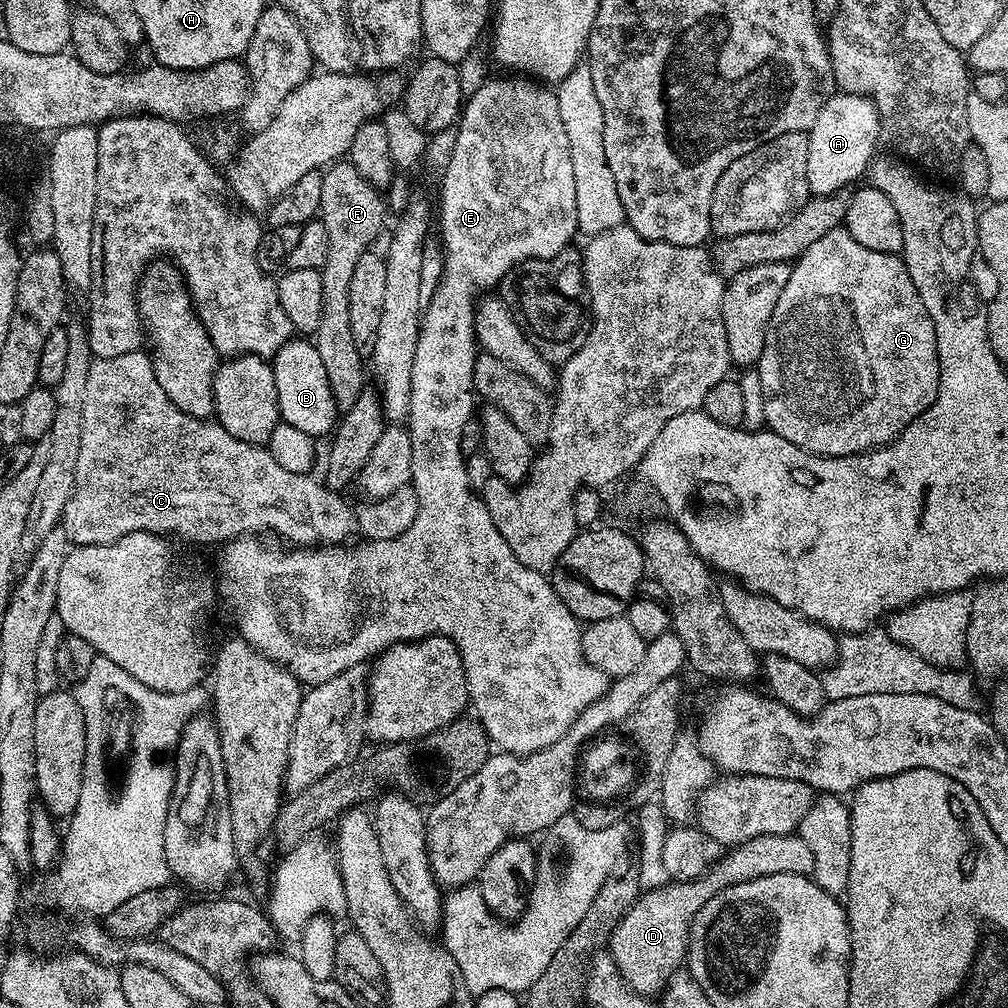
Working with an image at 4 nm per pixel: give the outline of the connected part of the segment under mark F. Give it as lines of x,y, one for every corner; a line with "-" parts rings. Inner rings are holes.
333,162
323,169
323,173
318,218
326,226
326,234
330,234
330,251
326,253
326,266
320,269
324,310
314,334
314,343
322,358
322,366
326,366
326,378
330,378
330,390
336,399
336,407
347,410
365,391
364,368
366,372
365,361
358,354
358,346
354,346
354,334
348,321
351,282
358,262
369,255
368,247
379,238
384,219
390,212
385,197
380,197
381,189
364,178
351,162

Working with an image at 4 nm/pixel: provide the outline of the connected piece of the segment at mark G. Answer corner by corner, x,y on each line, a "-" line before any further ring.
843,226
822,234
822,238
814,242
814,246
810,246
795,258
790,282
786,282
786,290
782,290
778,306
774,306
774,314
768,323
766,342
758,361
759,368
760,392
764,395
764,420
768,423
765,425
774,434
786,438
786,442
813,452
815,456
855,456
891,444
906,430
906,426
913,424
935,402
940,385
940,359
936,349
934,322
914,286
914,278
910,278
903,259
895,252
866,250
866,246
854,242
854,238

